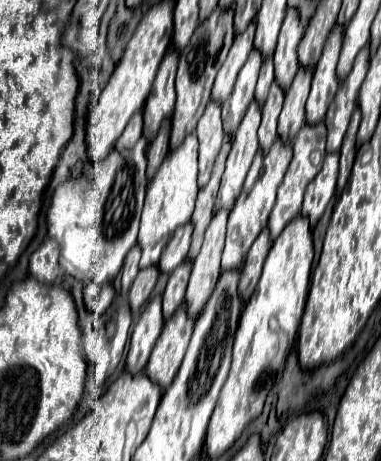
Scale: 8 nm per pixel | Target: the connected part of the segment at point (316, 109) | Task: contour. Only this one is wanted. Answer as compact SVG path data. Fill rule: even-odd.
M335 25L335 29L331 31L325 43L325 49L315 67L315 73L313 73L313 85L311 85L311 93L307 99L307 123L309 125L315 125L325 119L327 107L331 105L339 89L335 67L337 67L337 59L341 51L341 39L343 39L343 27Z

